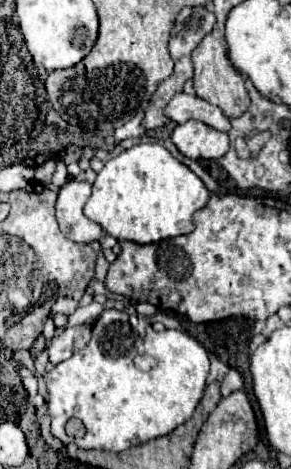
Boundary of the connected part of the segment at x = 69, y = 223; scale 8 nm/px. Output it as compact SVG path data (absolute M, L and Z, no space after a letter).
M72 178L68 180L60 192L56 202L56 218L64 236L74 242L92 242L102 238L100 224L88 220L82 212L86 200L90 198L92 186L86 180Z

